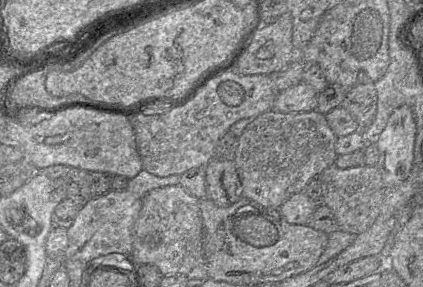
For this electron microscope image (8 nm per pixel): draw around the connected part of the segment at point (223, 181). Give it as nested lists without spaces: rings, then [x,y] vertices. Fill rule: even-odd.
[[[210,160],[204,167],[207,198],[229,207],[242,198],[242,185],[233,161]]]

